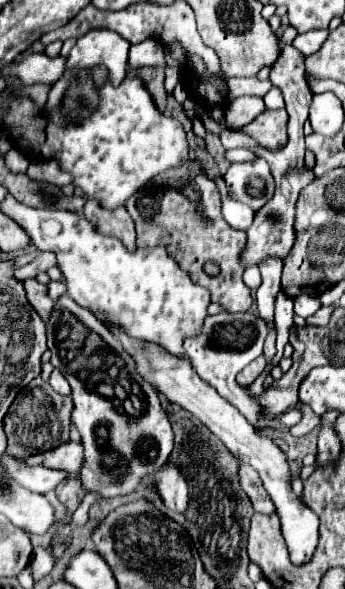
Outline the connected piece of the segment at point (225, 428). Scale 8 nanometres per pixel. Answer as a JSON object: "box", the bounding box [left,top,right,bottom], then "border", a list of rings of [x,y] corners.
{"box":[111,327,319,565],"border":[[[111,327],[111,333],[135,357],[137,369],[141,371],[141,375],[145,379],[149,379],[169,401],[173,401],[173,403],[181,405],[183,409],[187,409],[189,413],[193,413],[205,427],[209,427],[209,431],[213,431],[213,435],[217,435],[225,443],[225,447],[239,461],[249,463],[257,469],[271,501],[277,507],[277,515],[281,519],[281,529],[283,529],[283,537],[285,537],[285,543],[289,549],[291,563],[293,565],[309,563],[317,549],[317,541],[319,541],[319,519],[309,507],[303,507],[301,499],[291,491],[291,485],[289,485],[291,473],[289,473],[287,457],[271,443],[269,437],[251,431],[253,427],[249,427],[249,423],[245,423],[245,417],[231,403],[225,403],[225,399],[221,399],[221,395],[217,395],[217,391],[213,391],[213,387],[209,387],[193,371],[189,361],[177,359],[177,357],[169,355],[167,351],[161,351],[161,347],[153,347],[153,345],[145,345],[145,343],[137,341],[137,339],[129,339],[127,335],[121,335],[121,331],[117,331],[117,327]]]}

